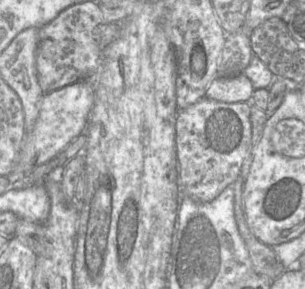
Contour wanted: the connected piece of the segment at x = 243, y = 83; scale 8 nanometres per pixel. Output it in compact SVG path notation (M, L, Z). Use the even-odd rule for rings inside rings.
M244 73L230 77L217 76L207 88L205 97L224 103L251 102L254 90Z

